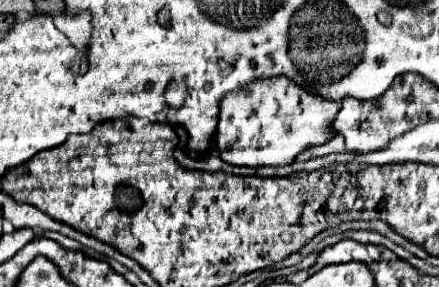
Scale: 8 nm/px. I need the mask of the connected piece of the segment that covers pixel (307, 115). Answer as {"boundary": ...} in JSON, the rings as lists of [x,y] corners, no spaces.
{"boundary":[[[284,75],[252,81],[244,89],[222,97],[214,147],[220,159],[230,165],[282,167],[292,163],[304,149],[330,141],[336,135],[332,121],[338,111],[340,101],[314,95]]]}

